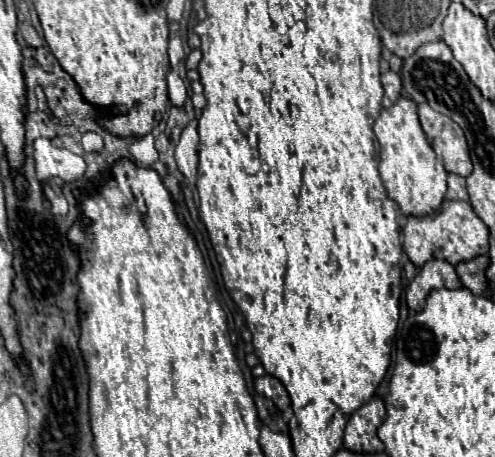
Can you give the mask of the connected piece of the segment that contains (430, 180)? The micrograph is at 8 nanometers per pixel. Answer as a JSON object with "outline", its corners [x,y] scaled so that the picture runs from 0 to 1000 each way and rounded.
{"outline":[[[808,212],[788,239],[768,243],[756,265],[756,295],[768,313],[768,387],[784,431],[804,444],[816,470],[857,475],[889,457],[901,422],[905,379],[865,313],[840,239],[844,230],[832,217]]]}

